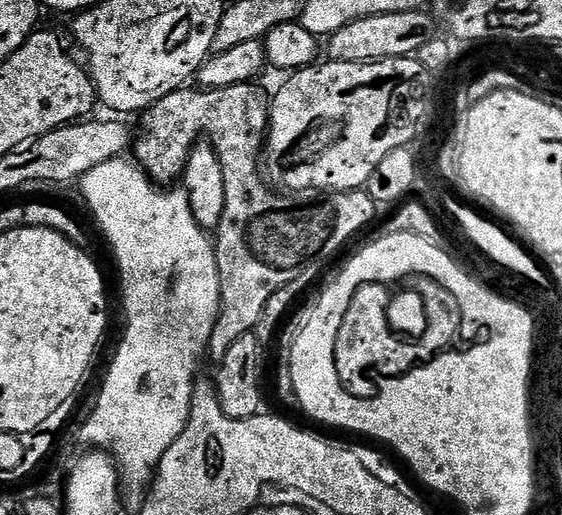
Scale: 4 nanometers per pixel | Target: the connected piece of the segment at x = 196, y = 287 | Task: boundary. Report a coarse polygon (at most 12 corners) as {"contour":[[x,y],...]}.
{"contour":[[132,159],[81,196],[125,333],[81,440],[144,489],[183,434],[221,313],[184,190]]}

